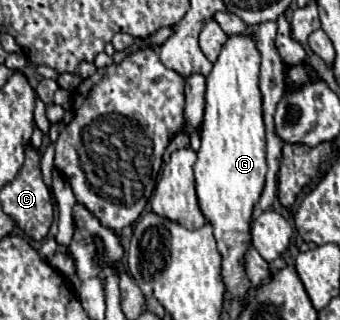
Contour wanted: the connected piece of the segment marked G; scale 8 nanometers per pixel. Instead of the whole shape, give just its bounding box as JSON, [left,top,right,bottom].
[195,35,265,297]

